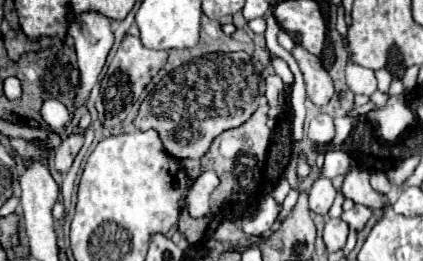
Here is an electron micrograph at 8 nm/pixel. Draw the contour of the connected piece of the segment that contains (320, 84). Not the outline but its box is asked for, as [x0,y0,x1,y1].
[278,31,334,105]

